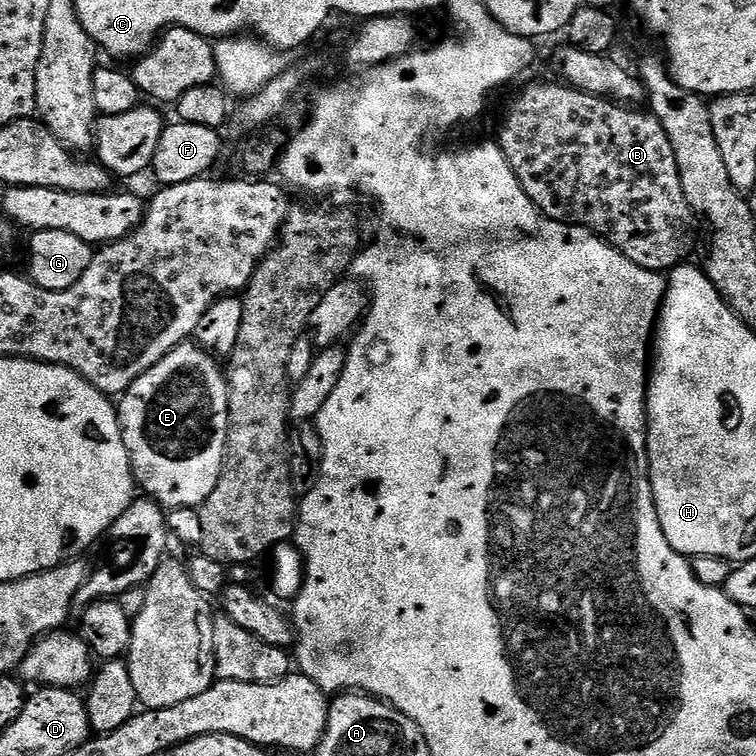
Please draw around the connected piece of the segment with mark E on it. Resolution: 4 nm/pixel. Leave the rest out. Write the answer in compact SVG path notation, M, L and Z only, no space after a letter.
M195 342L179 344L177 348L170 350L170 354L166 354L166 358L162 358L154 366L150 366L150 370L146 370L146 374L142 374L119 397L118 415L122 442L126 446L126 454L132 463L133 477L139 491L145 497L155 500L165 510L171 510L171 508L177 508L177 510L199 509L200 505L206 502L206 498L210 498L210 494L214 494L214 486L218 486L218 478L224 469L224 455L228 449L228 377L225 369L219 368L216 364L219 364L217 357L213 356L211 352L204 351L199 344Z

